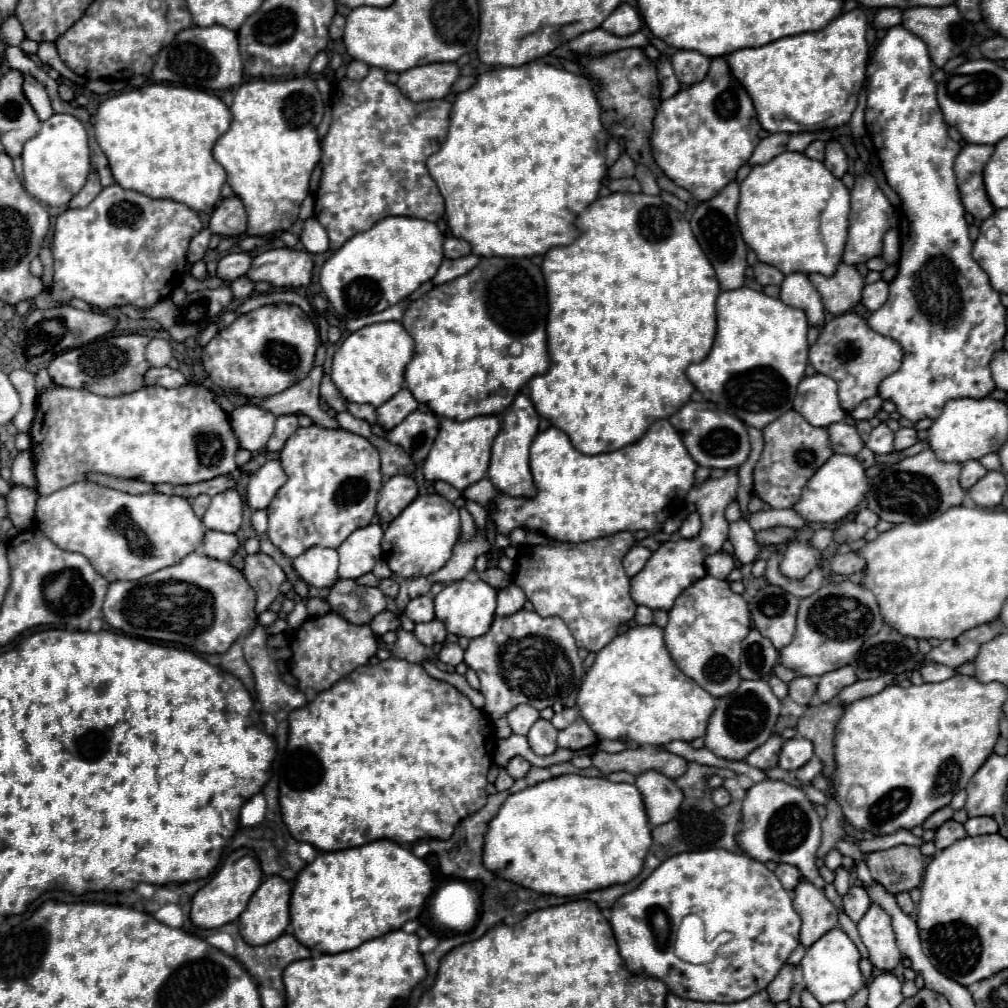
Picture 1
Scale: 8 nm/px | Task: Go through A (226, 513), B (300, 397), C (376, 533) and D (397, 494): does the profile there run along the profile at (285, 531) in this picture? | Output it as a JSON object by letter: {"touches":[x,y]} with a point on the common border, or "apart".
{"A":"apart","B":{"touches":[325,427]},"C":{"touches":[352,532]},"D":{"touches":[377,498]}}

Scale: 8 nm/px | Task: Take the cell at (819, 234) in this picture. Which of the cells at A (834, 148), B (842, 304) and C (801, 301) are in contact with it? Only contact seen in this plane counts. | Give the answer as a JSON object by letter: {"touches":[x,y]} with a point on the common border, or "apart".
{"A":{"touches":[830,171]},"B":{"touches":[825,274]},"C":{"touches":[797,272]}}

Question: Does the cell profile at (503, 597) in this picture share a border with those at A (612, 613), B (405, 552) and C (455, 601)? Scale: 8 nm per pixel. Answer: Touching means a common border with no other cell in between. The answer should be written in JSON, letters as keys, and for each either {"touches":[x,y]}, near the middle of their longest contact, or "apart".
{"A":{"touches":[520,588]},"B":"apart","C":{"touches":[495,603]}}

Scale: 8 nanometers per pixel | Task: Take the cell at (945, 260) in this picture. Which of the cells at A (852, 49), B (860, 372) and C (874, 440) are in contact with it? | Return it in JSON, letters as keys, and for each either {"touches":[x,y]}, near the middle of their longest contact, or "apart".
{"A":{"touches":[866,67]},"B":{"touches":[892,340]},"C":"apart"}

